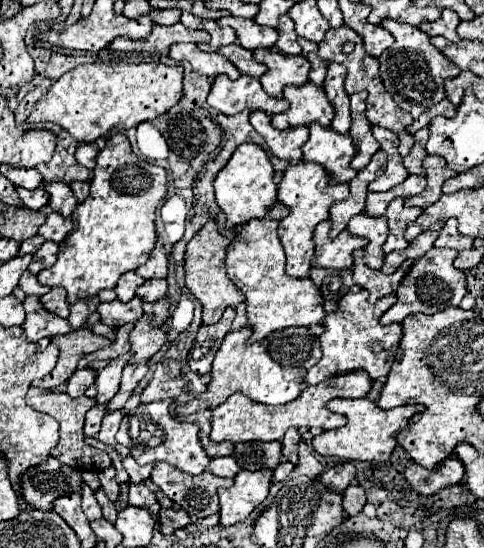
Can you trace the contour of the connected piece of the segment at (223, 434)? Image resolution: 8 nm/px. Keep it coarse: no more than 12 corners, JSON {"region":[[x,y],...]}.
{"region":[[349,371],[285,405],[233,393],[213,409],[211,441],[279,441],[289,427],[337,429],[335,397],[361,399],[373,379]]}

